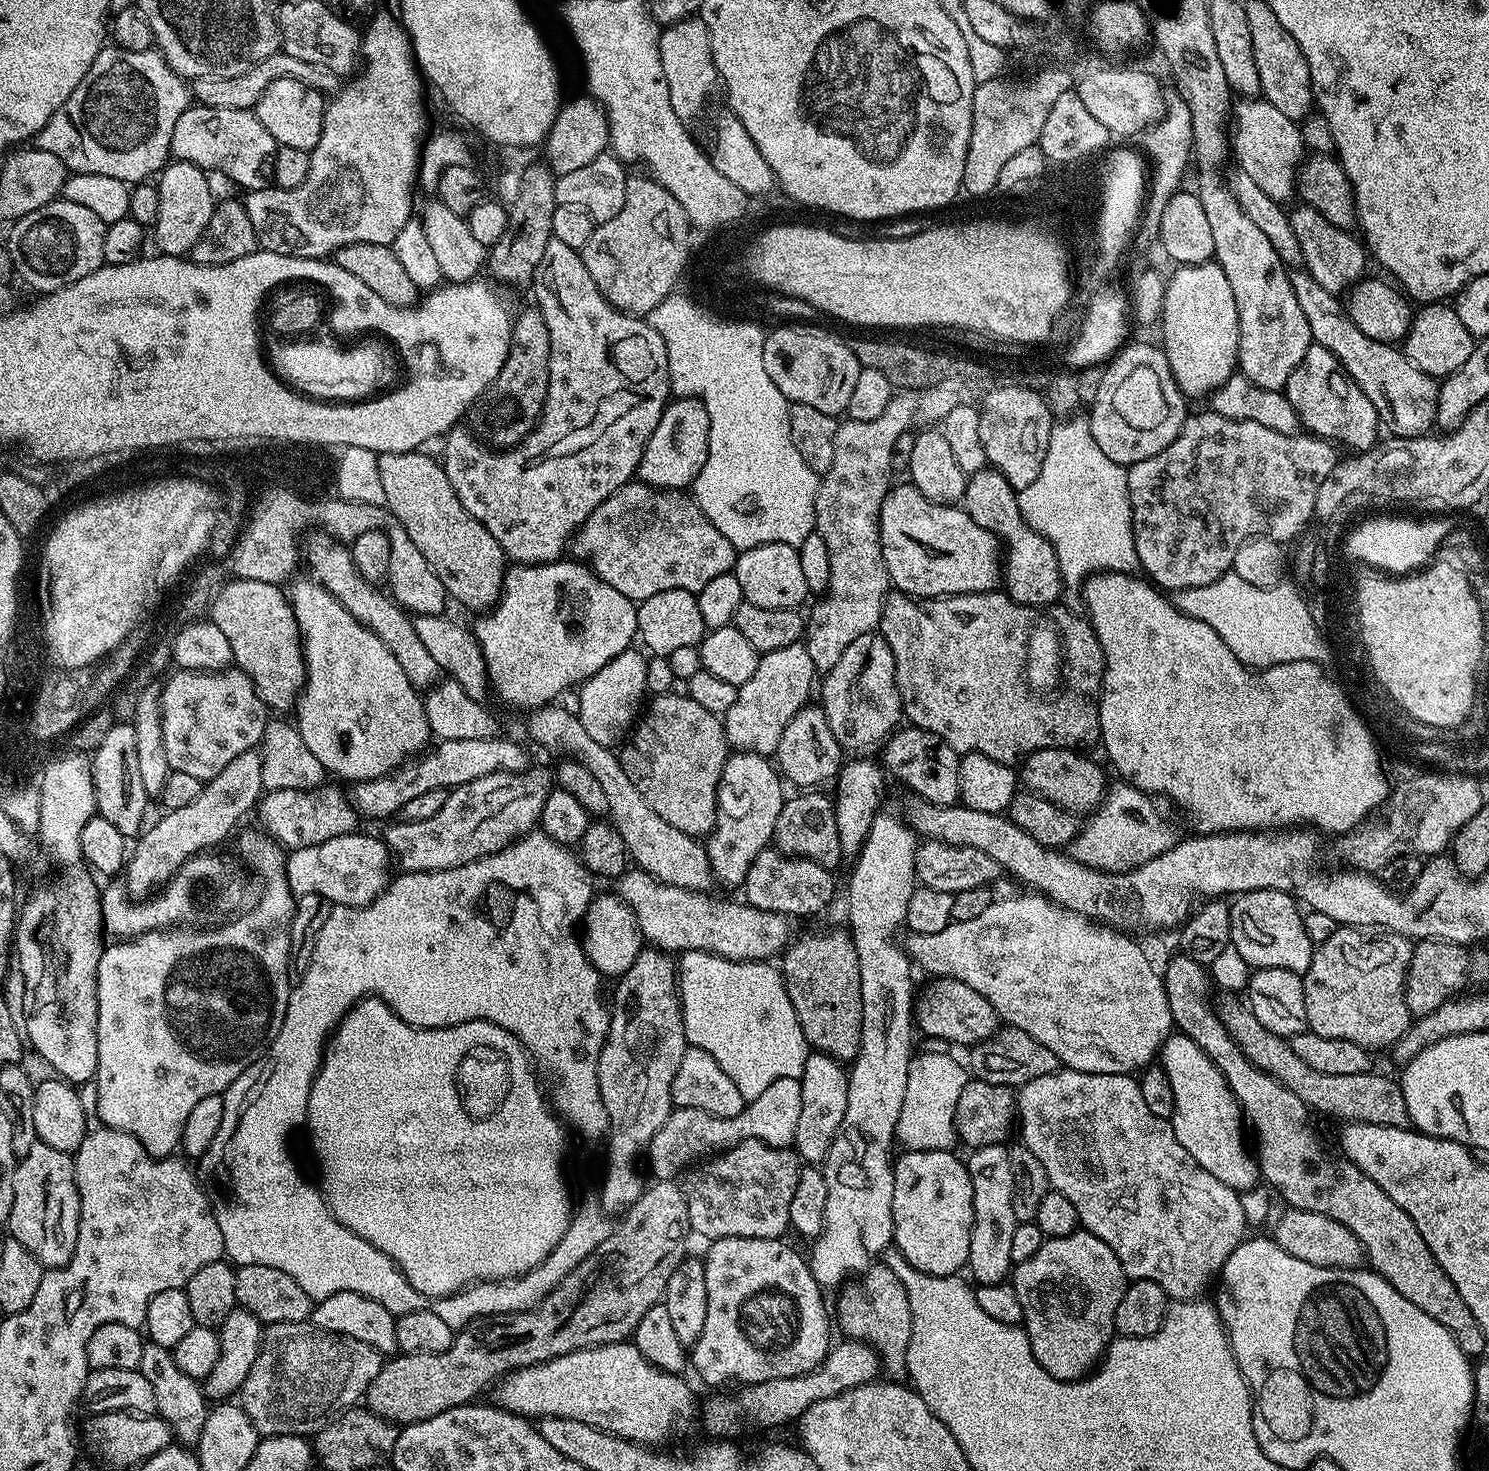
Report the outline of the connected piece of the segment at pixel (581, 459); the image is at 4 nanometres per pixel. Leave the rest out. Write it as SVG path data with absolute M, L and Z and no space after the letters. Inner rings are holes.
M555 238L548 240L546 254L542 254L542 262L534 274L535 288L535 307L540 309L542 318L546 318L546 330L550 330L550 382L544 412L536 429L522 443L507 450L497 450L481 442L464 426L451 428L442 440L444 443L442 463L446 470L446 478L450 478L450 486L454 486L454 494L458 494L458 502L462 502L462 506L466 506L466 510L470 510L470 514L474 514L474 518L478 518L478 522L482 522L482 526L486 526L486 530L494 534L494 538L502 546L505 557L517 564L551 564L552 561L559 560L565 555L572 537L580 529L582 522L586 522L586 518L590 518L590 514L594 514L594 510L598 510L598 506L602 506L602 502L606 502L610 494L614 494L639 473L646 442L650 434L654 434L654 426L658 426L664 409L670 403L666 342L647 319L620 311L599 292L590 276L590 271L586 268L584 257L577 249L566 246L566 242L558 242Z

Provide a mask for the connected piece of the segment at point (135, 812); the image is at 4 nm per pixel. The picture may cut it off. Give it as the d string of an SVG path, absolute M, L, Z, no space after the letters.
M116 722L113 725L113 728L101 738L96 753L91 753L90 756L92 781L96 791L96 810L102 818L106 818L106 822L111 822L114 825L118 834L122 834L125 838L136 838L145 827L144 815L148 812L150 797L146 794L146 786L142 786L142 778L138 771L138 741L134 739L131 723Z

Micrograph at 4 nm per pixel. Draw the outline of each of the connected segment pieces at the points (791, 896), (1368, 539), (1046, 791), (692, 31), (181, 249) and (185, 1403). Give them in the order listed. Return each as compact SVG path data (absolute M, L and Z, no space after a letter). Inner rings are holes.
M775 846L762 849L758 858L750 862L742 891L743 899L754 908L764 908L767 912L782 912L789 918L808 916L820 912L836 896L836 880L833 869L824 868L807 856L790 856Z
M1446 514L1444 518L1430 518L1420 522L1412 518L1390 518L1380 516L1370 518L1356 527L1351 527L1347 533L1350 536L1348 552L1352 556L1388 566L1388 568L1408 568L1424 558L1437 555L1437 548L1444 538L1457 526L1455 515Z
M1043 748L1032 752L1023 761L1022 784L1027 791L1036 793L1068 812L1088 814L1100 807L1106 795L1104 772L1088 757L1071 748Z
M685 18L667 25L658 36L658 55L662 74L666 78L666 90L670 90L670 106L674 106L674 114L685 122L693 122L703 114L716 84L718 88L718 73L712 43L708 41L708 28L699 19L692 19Z
M173 159L164 165L158 176L158 218L154 225L156 244L165 256L187 257L193 246L202 238L206 226L210 226L210 218L218 203L212 197L212 184L209 173L185 160Z
M151 1342L144 1345L138 1371L154 1389L155 1415L172 1425L172 1435L181 1445L195 1446L200 1441L202 1426L210 1411L201 1381L190 1378L190 1374L182 1374L182 1370L178 1370L178 1364L172 1358L171 1351Z

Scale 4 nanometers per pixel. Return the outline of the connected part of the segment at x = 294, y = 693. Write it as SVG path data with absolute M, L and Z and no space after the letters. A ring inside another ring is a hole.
M232 578L213 595L210 619L226 634L235 667L252 680L269 709L276 714L291 713L303 689L306 669L300 627L289 593L279 584Z

